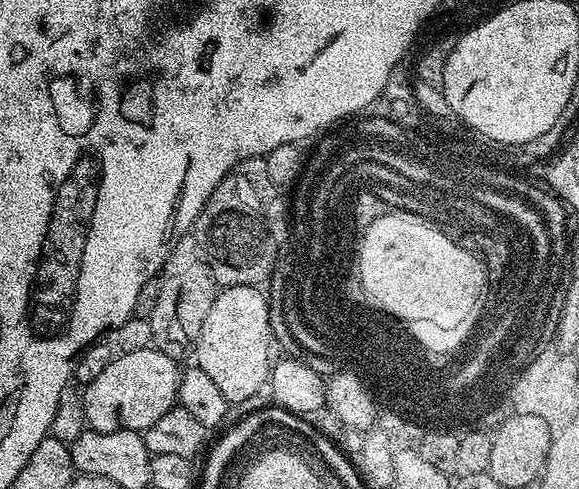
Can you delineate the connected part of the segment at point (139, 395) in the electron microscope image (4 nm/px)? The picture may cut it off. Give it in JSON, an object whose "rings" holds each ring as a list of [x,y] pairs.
{"rings":[[[155,347],[130,353],[118,352],[113,361],[107,363],[107,368],[90,385],[84,386],[86,426],[100,433],[124,429],[144,431],[151,427],[151,423],[155,423],[159,415],[167,415],[167,411],[178,404],[183,373],[180,368],[177,370],[177,364],[174,358],[168,357],[166,353],[160,353]]]}

